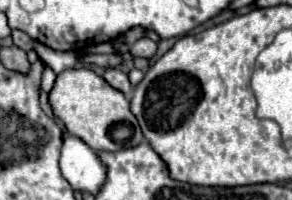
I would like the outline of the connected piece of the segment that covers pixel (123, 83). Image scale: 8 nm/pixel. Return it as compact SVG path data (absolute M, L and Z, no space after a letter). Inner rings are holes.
M106 68L106 72L104 72L104 80L106 80L112 88L120 90L122 94L126 94L126 96L132 94L130 80L128 80L128 76L126 76L122 70L118 70L118 68Z

